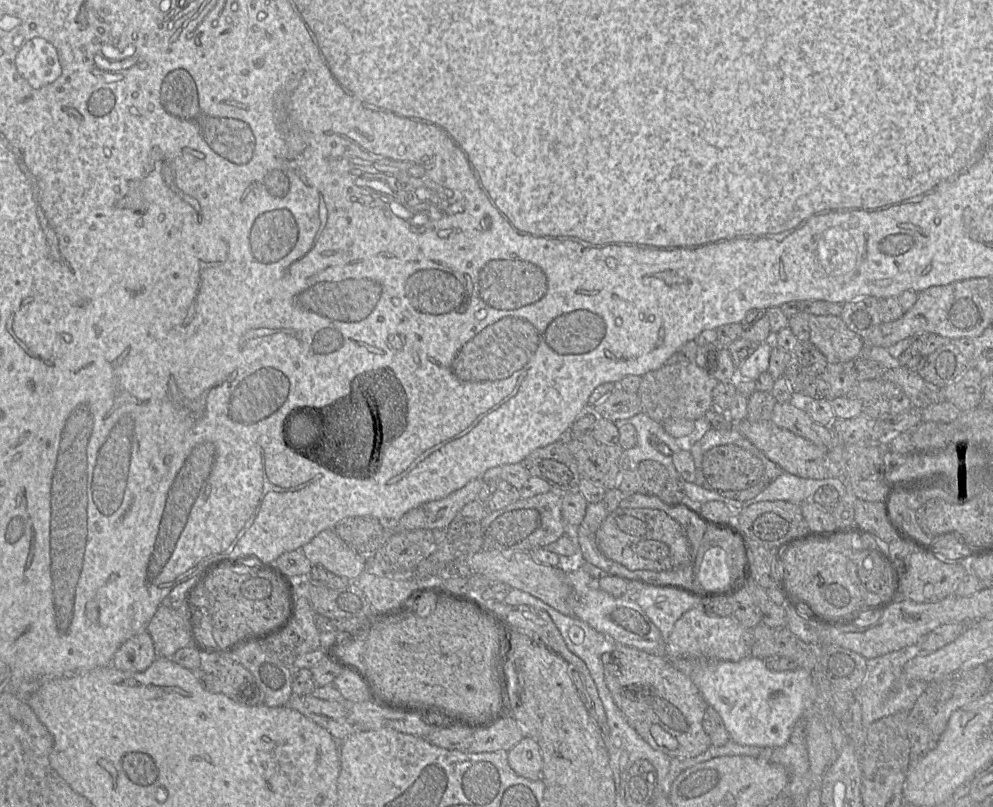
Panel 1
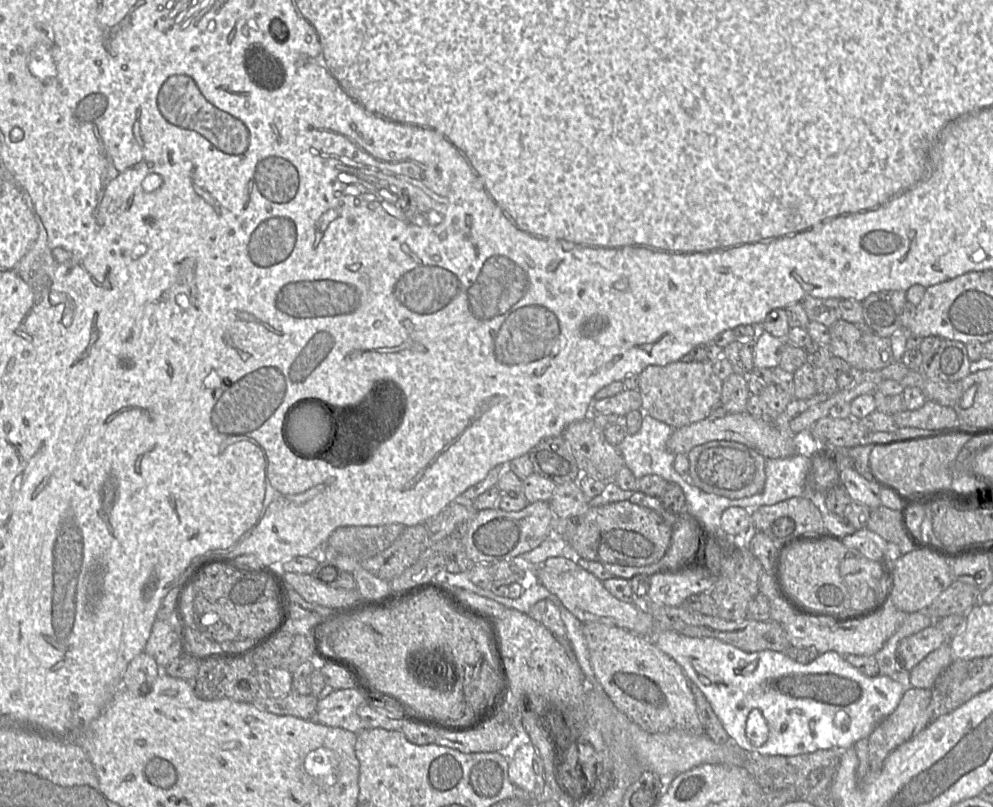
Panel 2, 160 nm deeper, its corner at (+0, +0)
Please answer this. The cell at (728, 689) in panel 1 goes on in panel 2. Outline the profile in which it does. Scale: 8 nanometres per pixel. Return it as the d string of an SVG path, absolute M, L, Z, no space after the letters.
M672 630L662 631L650 640L683 669L710 703L732 743L742 749L770 756L796 756L821 749L845 750L867 738L874 728L898 706L905 689L885 675L868 677L834 651L819 654L808 664L798 663L784 652L762 650L745 652L715 638L689 637Z

